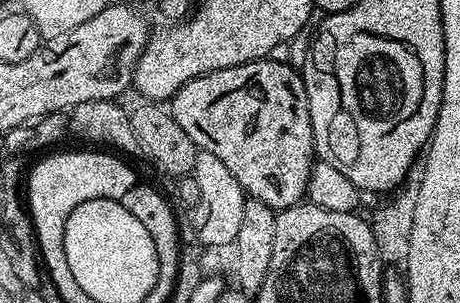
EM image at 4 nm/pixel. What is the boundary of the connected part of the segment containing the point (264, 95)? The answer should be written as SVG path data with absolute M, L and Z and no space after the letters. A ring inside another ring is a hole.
M268 57L202 75L177 89L169 101L169 110L177 125L189 133L196 148L218 157L229 168L229 173L237 177L250 198L265 201L265 205L272 207L276 213L304 202L307 182L317 156L303 77L290 62L278 63L275 57Z

